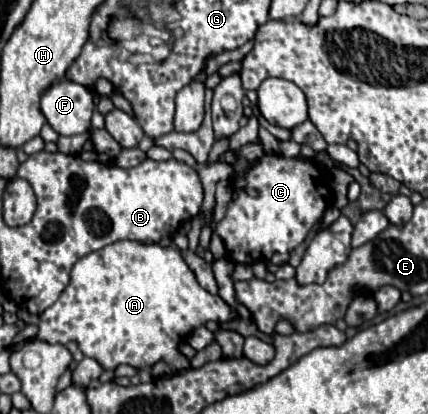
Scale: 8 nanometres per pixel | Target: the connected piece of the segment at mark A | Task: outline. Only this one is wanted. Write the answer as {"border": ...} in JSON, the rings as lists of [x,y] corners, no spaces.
{"border":[[[124,239],[106,245],[104,249],[98,249],[90,255],[84,255],[74,263],[68,287],[62,291],[58,301],[40,315],[40,331],[36,339],[62,345],[66,345],[68,341],[76,341],[80,351],[86,357],[98,361],[104,369],[114,369],[122,363],[136,369],[146,369],[158,361],[166,361],[166,365],[174,373],[184,373],[186,369],[190,369],[190,361],[180,353],[178,345],[188,337],[192,329],[212,319],[214,307],[210,299],[220,299],[220,295],[210,295],[198,285],[196,275],[186,265],[182,253],[176,247]]]}

